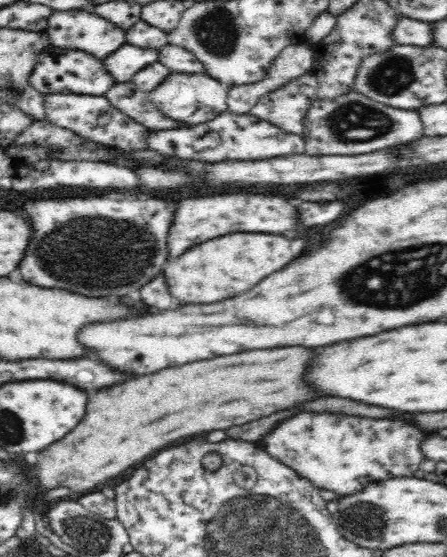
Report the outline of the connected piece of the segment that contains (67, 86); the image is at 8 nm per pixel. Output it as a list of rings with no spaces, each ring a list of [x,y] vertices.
[[[53,45],[46,46],[45,52],[39,53],[39,60],[36,60],[35,68],[32,69],[29,82],[33,88],[48,94],[86,94],[89,96],[103,96],[111,86],[111,76],[103,70],[101,60],[87,56],[85,52],[75,52]]]

